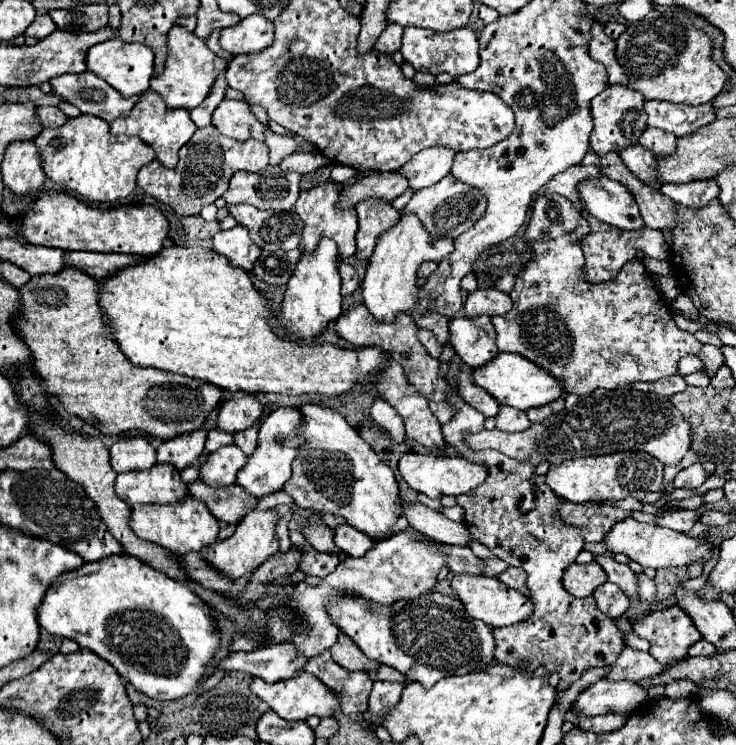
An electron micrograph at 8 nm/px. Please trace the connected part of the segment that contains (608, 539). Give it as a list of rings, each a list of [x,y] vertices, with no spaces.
[[[624,519],[624,521],[614,523],[610,527],[610,531],[604,535],[602,543],[604,543],[606,551],[624,553],[624,555],[628,555],[628,559],[640,563],[642,567],[652,567],[652,569],[690,565],[694,561],[704,563],[710,559],[710,549],[712,549],[712,543],[708,543],[708,541],[696,541],[696,539],[682,535],[682,533],[676,533],[672,529],[660,527],[660,525],[640,523],[636,519]]]

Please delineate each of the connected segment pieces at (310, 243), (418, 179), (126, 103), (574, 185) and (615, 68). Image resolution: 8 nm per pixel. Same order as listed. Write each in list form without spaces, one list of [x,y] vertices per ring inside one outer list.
[[[324,181],[324,183],[318,183],[316,187],[300,193],[294,209],[300,215],[300,219],[304,221],[304,235],[302,235],[302,249],[304,251],[314,251],[320,237],[326,235],[338,243],[340,257],[350,257],[356,253],[356,231],[358,231],[356,209],[354,207],[350,207],[350,209],[338,207],[338,199],[340,199],[342,189],[344,189],[342,183]]]
[[[428,147],[412,157],[412,161],[408,161],[404,167],[400,167],[400,173],[404,173],[410,179],[410,187],[418,191],[446,177],[452,169],[454,157],[456,151],[450,147]]]
[[[84,71],[80,75],[70,73],[64,77],[56,77],[56,81],[50,81],[50,85],[56,95],[76,105],[82,113],[100,117],[108,123],[118,117],[126,117],[142,97],[134,95],[130,99],[124,99],[120,97],[120,93],[116,93],[116,89],[112,89],[106,81],[90,71]]]
[[[574,165],[570,169],[566,169],[564,173],[556,175],[550,183],[548,183],[548,193],[560,193],[564,195],[566,199],[570,199],[572,203],[580,203],[580,195],[578,195],[578,185],[588,181],[588,179],[596,179],[596,177],[602,177],[602,167],[598,165],[590,165],[590,167],[584,167],[584,165]]]
[[[594,23],[592,25],[592,41],[590,41],[590,57],[598,63],[602,63],[608,71],[608,83],[620,83],[620,85],[628,85],[628,77],[624,75],[624,71],[620,69],[616,57],[614,57],[614,47],[616,43],[604,33],[602,23]]]

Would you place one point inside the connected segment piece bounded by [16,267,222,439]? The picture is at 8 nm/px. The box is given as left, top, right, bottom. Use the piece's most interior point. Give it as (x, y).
(61, 321)

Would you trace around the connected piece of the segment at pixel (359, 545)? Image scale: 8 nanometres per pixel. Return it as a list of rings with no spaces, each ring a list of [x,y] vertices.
[[[346,523],[338,525],[334,529],[334,543],[336,543],[336,547],[340,547],[350,557],[360,557],[374,547],[372,539],[368,539],[364,533],[356,531],[354,527],[350,527]]]

